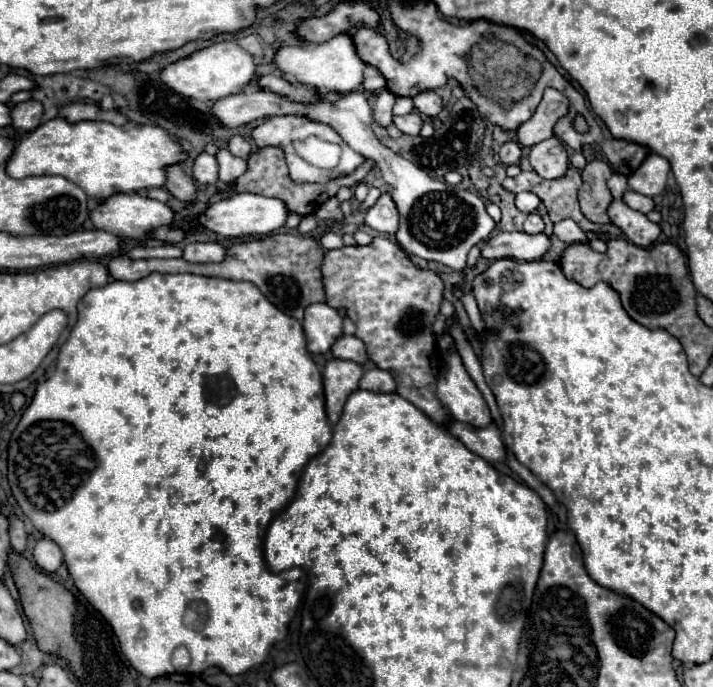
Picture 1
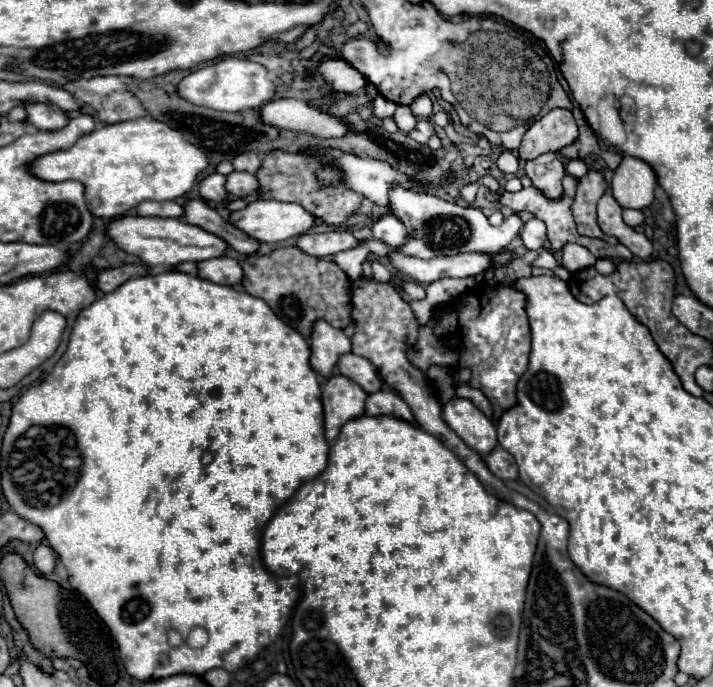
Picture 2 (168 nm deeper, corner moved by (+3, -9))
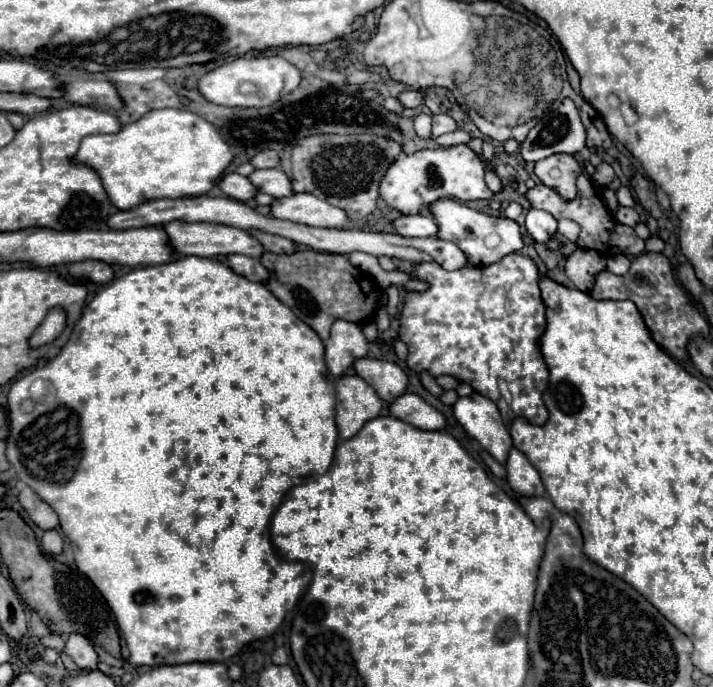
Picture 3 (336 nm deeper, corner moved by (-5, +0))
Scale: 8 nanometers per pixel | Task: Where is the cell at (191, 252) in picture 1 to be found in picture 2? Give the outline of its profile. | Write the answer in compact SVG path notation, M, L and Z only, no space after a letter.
M220 256L212 260L204 260L198 264L198 276L204 280L210 280L214 284L226 284L226 286L240 286L242 282L242 268L234 258Z

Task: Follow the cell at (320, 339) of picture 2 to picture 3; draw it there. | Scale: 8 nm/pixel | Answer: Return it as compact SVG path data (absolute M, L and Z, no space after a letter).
M338 319L326 341L326 365L334 377L340 377L356 359L368 355L368 341L358 323Z

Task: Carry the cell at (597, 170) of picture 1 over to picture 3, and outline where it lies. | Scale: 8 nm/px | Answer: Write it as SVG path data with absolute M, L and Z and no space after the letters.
M600 163L600 165L596 167L596 175L594 175L592 179L594 179L594 183L596 183L598 187L606 187L606 185L612 183L614 177L616 177L616 175L614 175L614 169L612 169L608 163Z

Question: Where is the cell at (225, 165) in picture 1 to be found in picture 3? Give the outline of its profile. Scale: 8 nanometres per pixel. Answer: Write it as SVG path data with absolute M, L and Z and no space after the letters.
M256 169L248 177L262 193L268 193L276 199L292 195L292 181L282 169Z

